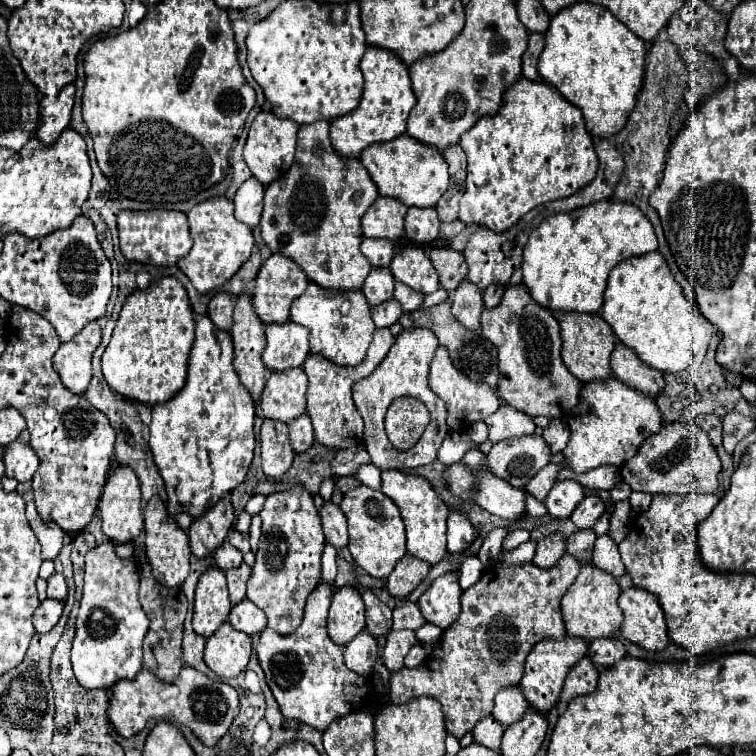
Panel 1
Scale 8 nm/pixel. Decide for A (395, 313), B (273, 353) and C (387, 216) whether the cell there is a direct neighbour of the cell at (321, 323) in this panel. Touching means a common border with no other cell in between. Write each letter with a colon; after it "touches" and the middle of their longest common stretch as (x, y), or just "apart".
A: touches (372, 318)
B: touches (308, 331)
C: apart

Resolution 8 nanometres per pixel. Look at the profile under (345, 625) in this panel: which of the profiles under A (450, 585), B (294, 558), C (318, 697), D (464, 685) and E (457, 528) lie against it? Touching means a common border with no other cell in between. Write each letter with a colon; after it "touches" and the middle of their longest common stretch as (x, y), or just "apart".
A: apart
B: apart
C: touches (327, 621)
D: apart
E: apart

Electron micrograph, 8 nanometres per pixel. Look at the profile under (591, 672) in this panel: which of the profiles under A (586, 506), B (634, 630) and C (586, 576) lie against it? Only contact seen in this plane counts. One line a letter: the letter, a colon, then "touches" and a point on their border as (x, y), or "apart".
A: apart
B: apart
C: apart

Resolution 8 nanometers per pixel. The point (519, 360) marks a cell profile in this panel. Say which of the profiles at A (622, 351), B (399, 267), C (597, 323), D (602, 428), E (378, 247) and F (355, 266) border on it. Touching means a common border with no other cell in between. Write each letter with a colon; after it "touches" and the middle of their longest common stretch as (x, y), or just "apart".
A: apart
B: apart
C: touches (562, 356)
D: touches (577, 403)
E: apart
F: apart

